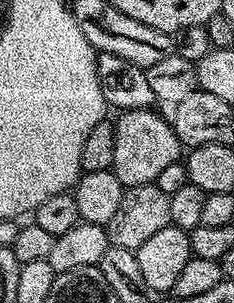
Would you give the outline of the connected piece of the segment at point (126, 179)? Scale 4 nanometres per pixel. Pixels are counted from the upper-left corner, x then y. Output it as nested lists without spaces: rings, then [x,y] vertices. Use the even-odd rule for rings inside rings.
[[[140,108],[130,112],[121,112],[118,117],[113,125],[115,158],[111,170],[124,188],[154,183],[159,178],[159,174],[167,166],[171,166],[171,162],[182,159],[183,145],[173,133],[172,123],[166,117],[164,120],[157,110]]]

